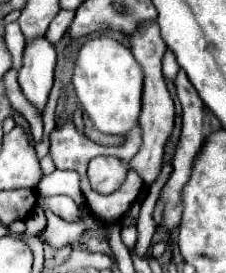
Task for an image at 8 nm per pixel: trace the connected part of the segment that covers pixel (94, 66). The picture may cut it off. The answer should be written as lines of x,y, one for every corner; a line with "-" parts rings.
93,37
85,41
77,51
73,87
85,113
101,133
125,135
137,125
141,111
143,71
129,47
121,45
119,41
111,37

